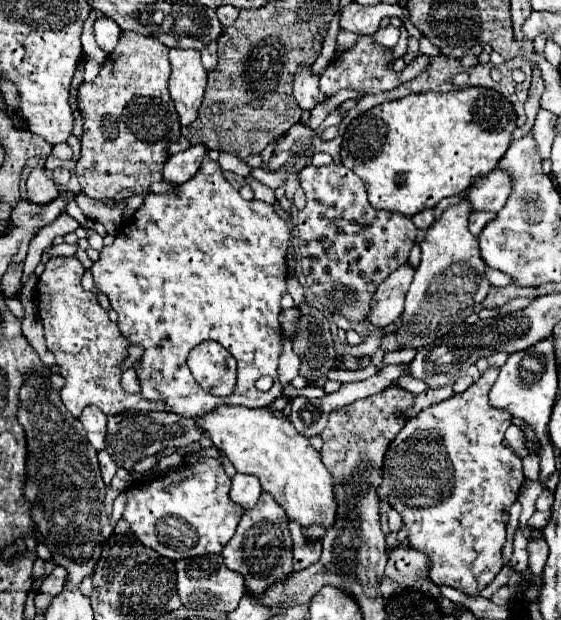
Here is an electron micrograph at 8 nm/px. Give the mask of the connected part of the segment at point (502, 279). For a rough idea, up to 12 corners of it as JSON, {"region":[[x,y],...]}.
{"region":[[485,268],[493,286],[507,286],[511,278],[499,270]]}

